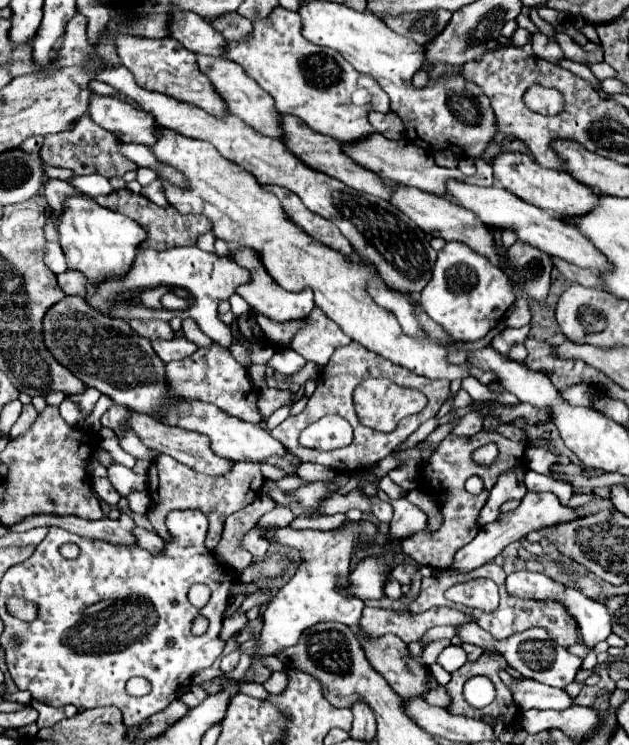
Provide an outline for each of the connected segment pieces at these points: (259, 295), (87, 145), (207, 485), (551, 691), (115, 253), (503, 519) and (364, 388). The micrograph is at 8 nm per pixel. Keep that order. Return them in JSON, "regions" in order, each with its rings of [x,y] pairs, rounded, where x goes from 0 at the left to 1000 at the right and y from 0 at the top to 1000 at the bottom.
{"regions":[[[[372,332],[369,340],[366,340],[366,345],[369,345],[382,358],[388,358],[388,361],[397,364],[397,377],[394,377],[391,383],[382,383],[382,385],[375,388],[375,393],[397,409],[397,415],[401,415],[404,420],[420,423],[420,426],[426,426],[426,428],[432,428],[432,431],[471,431],[471,428],[483,428],[483,426],[496,417],[496,412],[499,412],[496,391],[486,385],[486,388],[480,388],[480,391],[474,391],[474,393],[464,393],[464,391],[448,388],[436,374],[426,374],[426,372],[423,372],[423,361],[420,361],[420,356],[417,356],[417,350],[413,350],[410,337],[404,337],[404,334],[397,334],[397,332]]],[[[134,154],[130,160],[124,160],[121,170],[114,176],[73,181],[70,195],[64,200],[64,211],[73,221],[111,227],[121,235],[156,232],[156,235],[175,240],[175,238],[191,238],[200,230],[213,230],[213,219],[200,219],[200,213],[194,213],[194,208],[188,208],[188,187],[181,181],[175,181],[175,176],[149,168],[143,154]]],[[[248,611],[248,616],[238,624],[238,635],[235,635],[235,659],[238,659],[238,670],[242,670],[235,697],[238,697],[242,707],[248,710],[248,715],[258,723],[267,723],[267,710],[261,705],[264,691],[277,683],[315,683],[334,699],[328,732],[334,737],[340,737],[353,721],[356,697],[366,689],[375,689],[375,686],[388,683],[391,678],[397,678],[413,664],[417,648],[420,648],[420,640],[417,640],[410,621],[375,621],[366,635],[359,635],[353,640],[331,640],[331,638],[312,635],[308,630],[270,616],[267,611]]],[[[817,909],[811,930],[814,930],[817,944],[830,954],[836,954],[836,952],[900,952],[900,949],[909,949],[909,938],[893,925],[855,917],[855,914],[839,911],[839,909],[827,909],[827,911]]],[[[118,262],[99,272],[99,286],[92,289],[92,323],[105,342],[108,361],[124,361],[143,377],[159,377],[172,369],[197,369],[207,361],[216,332],[232,323],[232,310],[213,299],[213,294],[156,275],[149,264]]],[[[836,662],[836,667],[830,670],[830,675],[827,675],[824,683],[808,686],[808,689],[795,689],[789,699],[782,699],[773,707],[766,707],[760,713],[760,718],[741,734],[734,734],[722,745],[722,753],[712,761],[712,766],[747,769],[750,764],[757,764],[757,761],[782,753],[814,726],[824,726],[824,723],[836,721],[843,713],[852,713],[852,710],[862,710],[862,707],[874,707],[874,705],[893,702],[903,694],[906,694],[906,683],[903,681],[890,681],[890,675],[887,675],[887,670],[884,670],[881,662]]],[[[610,506],[582,509],[563,522],[563,544],[566,544],[566,554],[569,554],[572,565],[601,579],[623,579],[636,568],[636,562],[668,553],[677,542],[679,534],[674,528],[668,528],[661,522],[649,522],[649,519],[642,522]]]]}

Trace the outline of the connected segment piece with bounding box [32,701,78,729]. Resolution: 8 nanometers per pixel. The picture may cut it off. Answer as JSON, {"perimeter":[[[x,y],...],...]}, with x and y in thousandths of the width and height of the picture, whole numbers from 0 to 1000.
{"perimeter":[[[51,941],[51,949],[64,957],[57,973],[64,979],[70,976],[83,976],[89,973],[92,968],[105,965],[105,962],[114,962],[124,957],[124,952],[118,946],[105,946],[105,949],[79,949],[79,946],[70,946],[70,944],[60,944],[60,941]]]}

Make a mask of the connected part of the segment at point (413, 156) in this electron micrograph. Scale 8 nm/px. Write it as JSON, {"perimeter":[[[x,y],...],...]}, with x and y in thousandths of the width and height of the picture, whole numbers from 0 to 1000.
{"perimeter":[[[604,179],[588,181],[588,187],[579,187],[576,192],[563,192],[560,197],[547,197],[547,203],[566,213],[566,219],[572,219],[576,224],[585,224],[588,230],[595,230],[601,238],[607,238],[617,246],[626,248],[645,248],[645,251],[665,251],[668,256],[687,259],[687,262],[700,262],[709,264],[709,243],[725,240],[734,246],[747,246],[747,248],[763,248],[763,251],[779,251],[785,248],[785,232],[782,224],[769,216],[765,211],[752,211],[754,220],[757,221],[757,235],[741,238],[734,235],[728,227],[706,227],[700,221],[693,221],[687,205],[671,203],[668,197],[658,197],[658,192],[645,189],[620,189]]]}

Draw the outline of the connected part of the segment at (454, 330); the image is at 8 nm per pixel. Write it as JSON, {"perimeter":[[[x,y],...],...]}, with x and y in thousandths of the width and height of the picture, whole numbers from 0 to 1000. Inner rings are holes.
{"perimeter":[[[715,323],[696,340],[687,374],[668,396],[668,409],[725,458],[763,458],[798,434],[817,401],[814,377],[798,361],[776,353],[744,329]]]}

